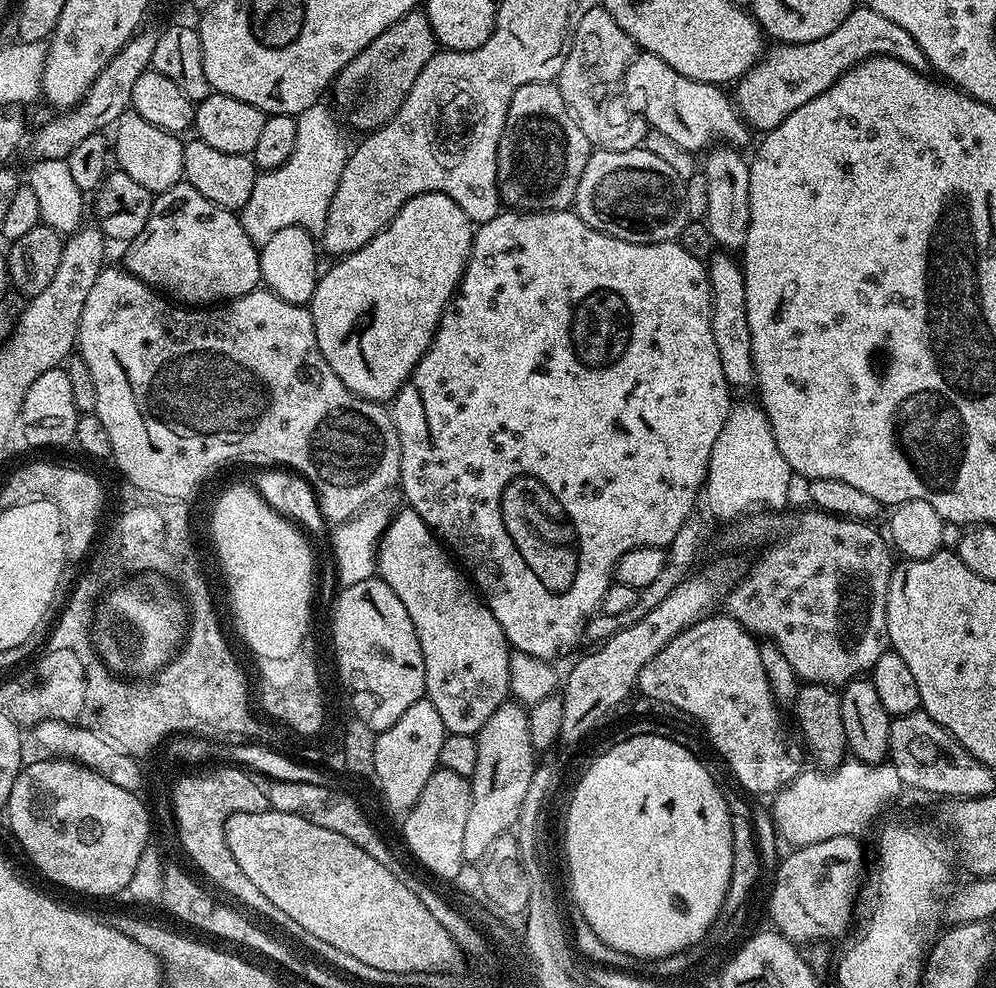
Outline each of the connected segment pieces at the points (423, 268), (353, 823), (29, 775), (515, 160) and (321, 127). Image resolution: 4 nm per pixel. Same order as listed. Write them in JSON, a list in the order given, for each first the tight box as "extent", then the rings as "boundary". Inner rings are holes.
[{"extent":[310,192,474,402],"boundary":[[[444,192],[418,194],[404,203],[402,210],[398,210],[398,214],[374,239],[366,242],[366,246],[339,257],[333,263],[336,265],[325,276],[323,273],[317,279],[316,289],[310,301],[310,311],[314,322],[314,334],[318,338],[318,350],[322,354],[322,358],[326,358],[326,362],[330,362],[330,370],[334,370],[334,374],[338,374],[338,378],[342,378],[342,382],[351,392],[367,400],[391,402],[396,399],[396,395],[400,393],[400,388],[403,384],[411,381],[412,371],[418,366],[418,362],[424,357],[426,350],[432,344],[432,339],[438,330],[442,314],[447,310],[452,297],[455,296],[460,279],[464,277],[464,271],[468,265],[470,250],[472,249],[473,235],[474,225],[472,219],[465,214],[462,206],[458,206],[458,202],[454,202],[454,198],[450,198]]]},{"extent":[262,779,395,866],"boundary":[[[265,779],[262,787],[269,805],[275,811],[298,814],[302,818],[314,822],[314,826],[326,826],[326,830],[334,830],[334,834],[342,834],[342,838],[350,838],[350,842],[354,842],[354,846],[358,846],[362,850],[370,848],[370,858],[382,862],[382,866],[390,865],[395,853],[393,849],[389,849],[386,842],[378,842],[378,838],[374,838],[374,834],[370,834],[370,826],[366,826],[367,820],[362,820],[365,809],[362,806],[354,806],[354,802],[350,802],[350,794],[347,791],[335,792],[334,789],[327,788],[326,785],[320,783],[311,780],[288,782]]]},{"extent":[8,758,150,896],"boundary":[[[43,758],[36,760],[33,764],[25,763],[21,767],[18,778],[14,782],[14,790],[10,790],[8,807],[8,828],[12,831],[14,839],[20,843],[22,851],[28,855],[28,860],[45,876],[48,880],[53,880],[56,884],[61,884],[64,888],[73,888],[76,892],[89,892],[92,896],[112,896],[115,892],[123,893],[127,889],[131,876],[134,874],[134,866],[138,866],[138,858],[142,858],[142,850],[149,847],[148,840],[148,818],[150,822],[150,812],[139,799],[141,798],[135,792],[122,790],[122,786],[114,786],[102,774],[95,772],[93,768],[88,768],[84,764],[77,764],[74,760],[65,760],[63,758]]]},{"extent":[496,83,593,212],"boundary":[[[555,83],[527,84],[514,90],[502,138],[498,142],[496,159],[496,185],[501,201],[509,209],[522,212],[559,212],[571,209],[576,199],[576,187],[582,178],[582,170],[586,170],[586,162],[593,151],[593,144],[588,141],[586,134],[582,134],[578,122],[568,111],[566,102],[562,102],[562,94]]]},{"extent":[239,103,349,246],"boundary":[[[323,103],[315,104],[310,106],[310,110],[302,110],[302,114],[296,117],[298,138],[294,154],[290,154],[282,166],[269,168],[257,175],[250,202],[239,209],[240,224],[257,246],[270,242],[270,238],[274,238],[278,230],[286,230],[286,226],[305,228],[313,234],[323,233],[326,214],[330,210],[334,190],[338,190],[338,178],[342,178],[349,153],[336,129],[337,121],[333,113],[328,113],[324,107]]]}]

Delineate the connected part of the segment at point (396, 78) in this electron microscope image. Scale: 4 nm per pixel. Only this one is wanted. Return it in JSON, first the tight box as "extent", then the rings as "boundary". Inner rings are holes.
{"extent":[330,10,436,134],"boundary":[[[422,10],[407,12],[394,26],[390,26],[366,50],[362,50],[344,69],[336,75],[330,89],[330,97],[340,111],[339,119],[357,128],[360,134],[371,134],[384,124],[389,124],[404,105],[414,78],[422,74],[422,66],[436,55],[436,35],[430,26],[430,18]]]}

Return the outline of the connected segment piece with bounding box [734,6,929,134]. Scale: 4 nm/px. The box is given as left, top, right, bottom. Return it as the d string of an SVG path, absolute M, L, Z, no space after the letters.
M856 6L846 22L842 22L834 34L826 34L826 38L805 44L773 43L752 69L735 81L736 109L749 129L756 131L757 128L760 134L769 132L790 118L798 106L806 106L810 98L818 98L818 94L834 86L842 74L863 60L869 60L871 56L889 56L898 62L906 62L906 66L921 70L929 67L928 59L922 54L918 42L914 42L914 38L910 38L910 34L906 34L898 22L882 18L882 14L873 8Z

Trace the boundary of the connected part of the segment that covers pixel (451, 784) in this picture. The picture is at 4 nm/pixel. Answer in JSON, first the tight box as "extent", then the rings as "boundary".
{"extent":[403,767,472,880],"boundary":[[[439,767],[430,782],[422,786],[418,802],[403,817],[405,846],[426,871],[444,880],[454,879],[466,867],[462,838],[466,831],[466,817],[470,814],[471,797],[472,782],[469,777]]]}

